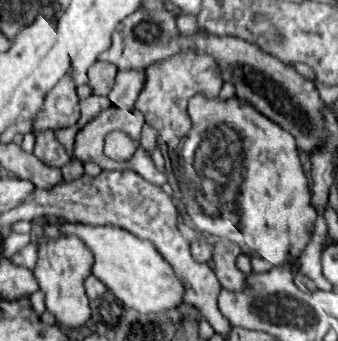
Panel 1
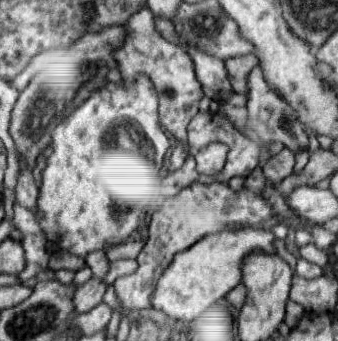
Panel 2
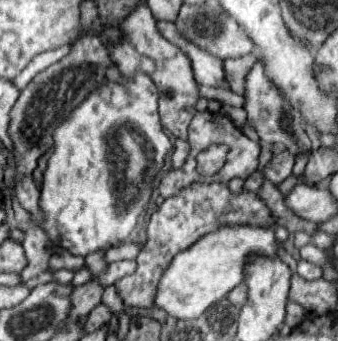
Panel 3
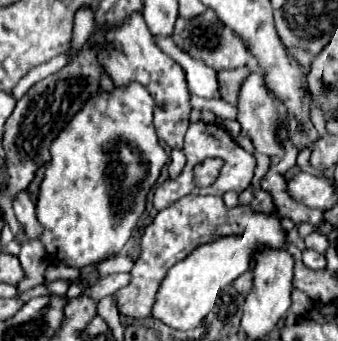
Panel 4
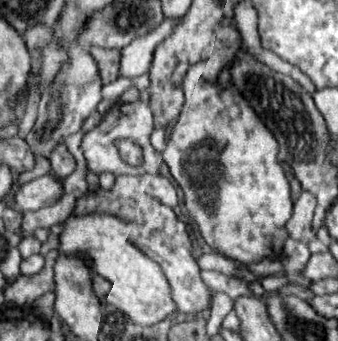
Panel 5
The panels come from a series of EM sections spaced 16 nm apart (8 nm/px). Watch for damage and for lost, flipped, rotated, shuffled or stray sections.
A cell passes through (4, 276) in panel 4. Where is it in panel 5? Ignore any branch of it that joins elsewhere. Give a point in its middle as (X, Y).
(321, 266)

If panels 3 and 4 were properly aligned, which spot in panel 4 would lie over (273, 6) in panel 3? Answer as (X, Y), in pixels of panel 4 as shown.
(268, 18)

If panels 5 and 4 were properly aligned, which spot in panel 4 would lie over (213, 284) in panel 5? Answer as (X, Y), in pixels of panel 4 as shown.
(115, 287)

